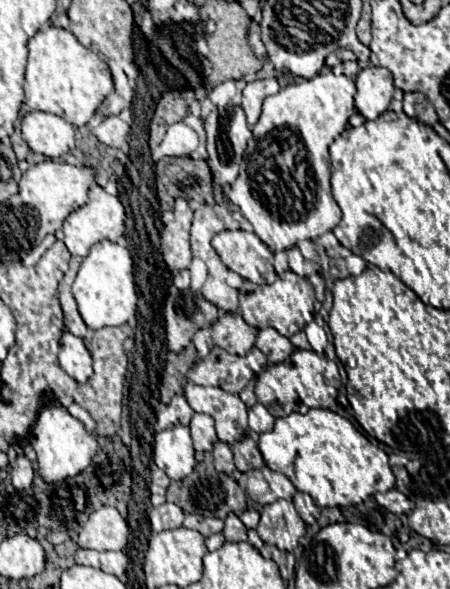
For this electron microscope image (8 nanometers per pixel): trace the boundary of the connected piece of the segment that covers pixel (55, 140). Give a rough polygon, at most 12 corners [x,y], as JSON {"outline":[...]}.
{"outline":[[30,112],[22,138],[32,152],[60,158],[74,150],[74,126]]}

